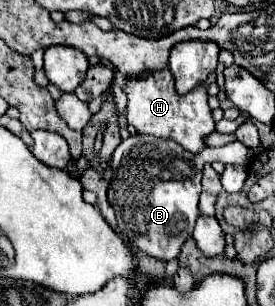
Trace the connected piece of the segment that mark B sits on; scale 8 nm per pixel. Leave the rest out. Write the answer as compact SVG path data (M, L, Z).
M132 135L124 139L110 161L110 187L108 201L116 211L118 227L134 247L150 257L172 261L180 255L180 247L192 235L198 219L198 197L202 191L202 167L204 163L244 163L244 145L240 141L208 147L198 155L192 155L176 141L160 139L154 135Z

